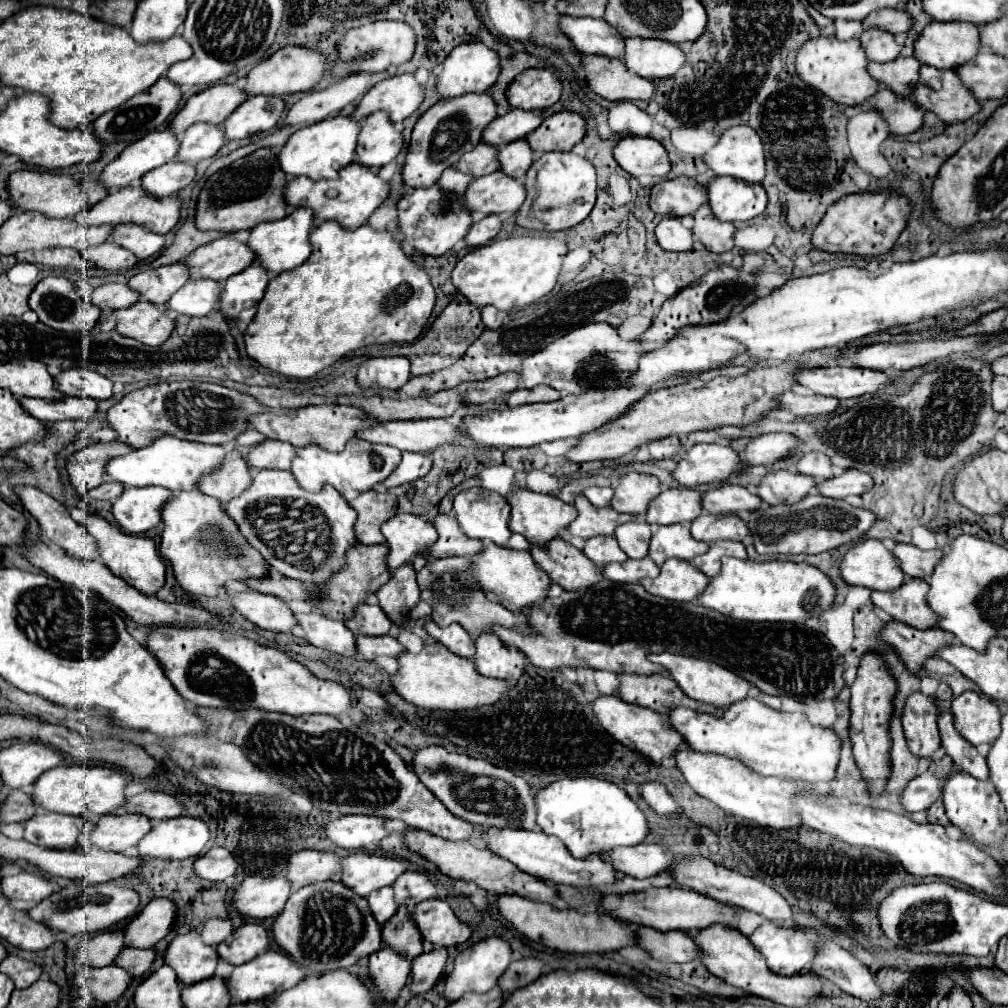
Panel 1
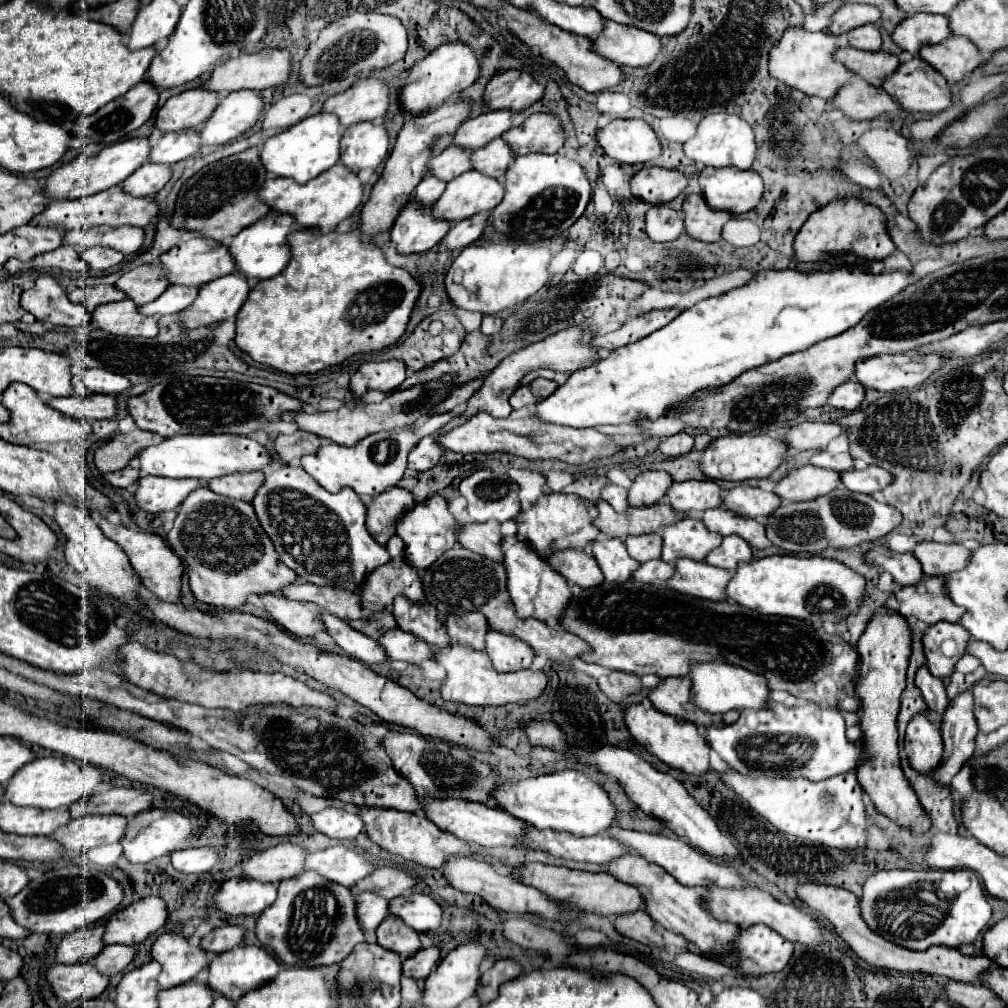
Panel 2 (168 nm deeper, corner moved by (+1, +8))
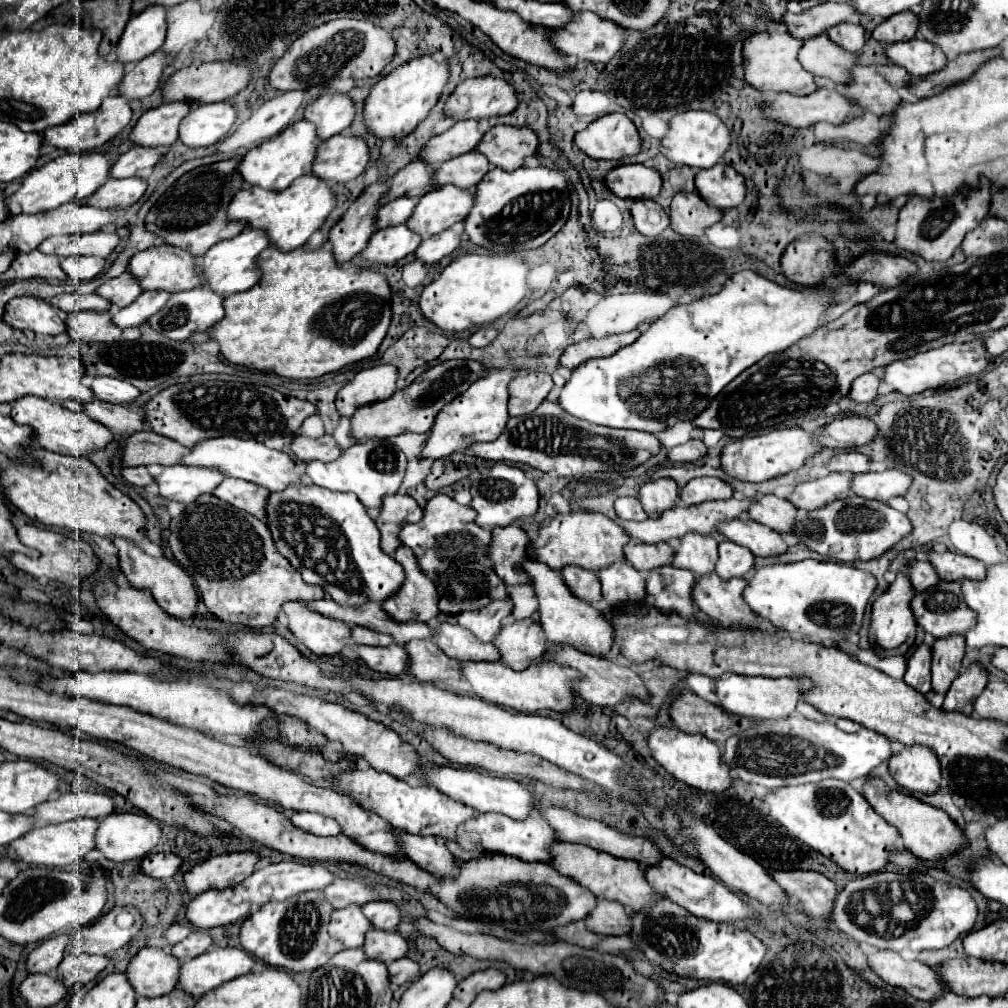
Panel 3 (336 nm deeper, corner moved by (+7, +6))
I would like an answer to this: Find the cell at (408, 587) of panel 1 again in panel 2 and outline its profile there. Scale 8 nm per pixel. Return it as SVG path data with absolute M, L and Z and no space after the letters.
M397 598L393 602L393 616L401 630L423 638L435 648L445 648L451 644L445 622L439 618L439 612L431 604L413 604L407 598Z

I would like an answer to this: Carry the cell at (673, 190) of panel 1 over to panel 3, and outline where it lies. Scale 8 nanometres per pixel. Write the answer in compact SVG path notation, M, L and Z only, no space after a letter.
M625 164L607 174L607 184L611 192L619 198L653 200L663 188L663 176L659 170L647 168L643 164Z

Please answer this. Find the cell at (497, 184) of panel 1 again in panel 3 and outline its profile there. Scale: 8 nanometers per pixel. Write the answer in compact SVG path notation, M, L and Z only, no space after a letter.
M455 184L439 186L419 198L407 226L421 236L439 234L449 226L463 222L471 212L473 202L475 192L469 188L455 188Z

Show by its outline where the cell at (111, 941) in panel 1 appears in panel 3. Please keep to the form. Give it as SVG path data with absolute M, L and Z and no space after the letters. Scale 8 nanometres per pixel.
M59 934L45 940L39 948L35 948L27 960L29 974L37 974L37 972L53 974L69 948L69 940L71 940L71 934Z

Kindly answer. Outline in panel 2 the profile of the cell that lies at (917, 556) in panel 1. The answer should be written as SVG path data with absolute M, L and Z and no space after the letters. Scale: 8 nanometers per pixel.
M923 542L913 550L927 576L947 576L963 570L969 564L971 552L963 544L937 544Z

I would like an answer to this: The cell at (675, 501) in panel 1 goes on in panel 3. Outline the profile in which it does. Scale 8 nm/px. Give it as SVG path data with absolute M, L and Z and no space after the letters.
M693 478L685 488L679 490L683 504L701 504L705 500L729 500L733 488L719 478Z

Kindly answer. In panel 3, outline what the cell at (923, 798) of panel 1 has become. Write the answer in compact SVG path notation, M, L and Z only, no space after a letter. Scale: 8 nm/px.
M979 664L969 666L961 676L953 680L949 692L945 694L943 702L945 712L953 710L969 716L973 712L973 702L983 692L985 684L987 684L987 672Z

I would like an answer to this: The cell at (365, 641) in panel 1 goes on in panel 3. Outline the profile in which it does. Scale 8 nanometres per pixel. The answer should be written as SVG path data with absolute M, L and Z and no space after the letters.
M431 638L413 640L405 644L409 656L407 672L421 682L441 682L447 678L461 678L461 662L443 654Z

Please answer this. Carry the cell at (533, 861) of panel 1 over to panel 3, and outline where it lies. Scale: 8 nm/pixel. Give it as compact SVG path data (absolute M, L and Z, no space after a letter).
M373 768L345 772L343 776L339 776L339 782L333 786L333 790L351 794L357 804L385 818L395 830L417 836L441 836L445 840L455 840L457 826L475 816L473 808L441 794L431 786L415 788L405 780L397 780L385 772L375 772Z

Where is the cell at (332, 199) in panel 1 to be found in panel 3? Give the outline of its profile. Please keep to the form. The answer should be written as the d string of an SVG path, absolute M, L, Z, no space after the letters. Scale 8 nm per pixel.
M309 174L297 178L287 190L281 192L265 190L259 186L239 190L229 204L229 216L233 220L247 220L247 224L251 224L253 228L265 230L273 240L273 244L279 250L287 252L303 246L309 240L309 236L323 226L323 222L335 210L335 206L337 206L335 190L325 180L321 182L321 178Z

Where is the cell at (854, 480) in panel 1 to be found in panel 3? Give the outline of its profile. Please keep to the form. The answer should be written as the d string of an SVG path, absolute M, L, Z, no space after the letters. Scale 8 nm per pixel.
M901 470L867 472L855 474L851 480L851 490L857 496L887 502L891 496L903 496L911 484L911 476Z

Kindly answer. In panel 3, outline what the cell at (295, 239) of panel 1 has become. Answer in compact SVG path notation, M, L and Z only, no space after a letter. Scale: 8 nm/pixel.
M245 226L245 230L229 240L221 240L215 246L209 248L209 252L203 256L203 276L207 278L207 284L211 290L229 296L235 292L245 292L249 288L253 288L257 284L257 280L261 280L261 270L257 266L257 258L261 254L261 250L265 250L269 246L269 236L267 232L261 232L259 228L249 228Z

